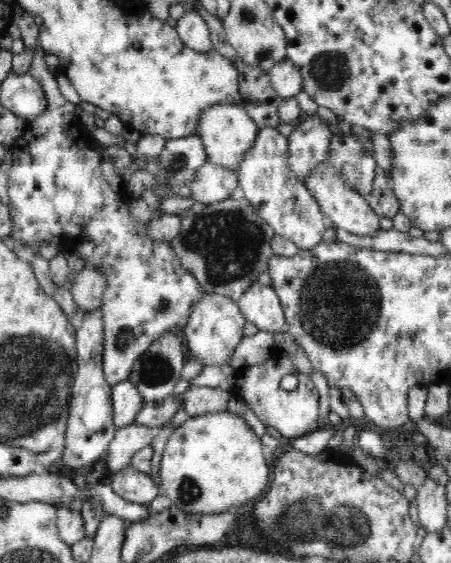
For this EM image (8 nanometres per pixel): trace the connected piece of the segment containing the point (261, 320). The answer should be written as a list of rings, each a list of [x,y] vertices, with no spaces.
[[[256,281],[236,303],[245,319],[259,330],[272,334],[289,331],[280,299],[272,287]]]

